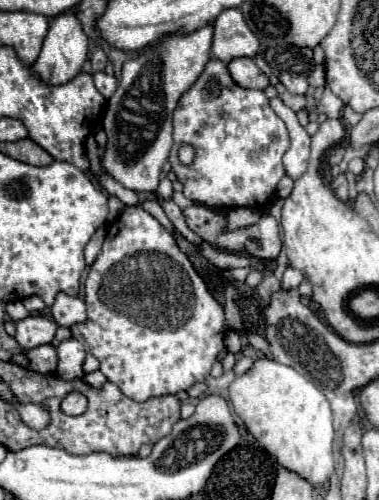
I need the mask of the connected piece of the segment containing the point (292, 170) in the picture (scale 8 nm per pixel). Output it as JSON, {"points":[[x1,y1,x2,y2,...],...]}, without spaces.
{"points":[[279,97,271,99,271,109,283,119,283,123,287,125,289,137,291,137,291,147,289,147,289,151,283,157,287,175,291,179,299,179,305,173,305,169,307,169,311,135,305,131,305,127,301,127,295,111,287,109,287,105,283,105,283,101,279,101]]}

